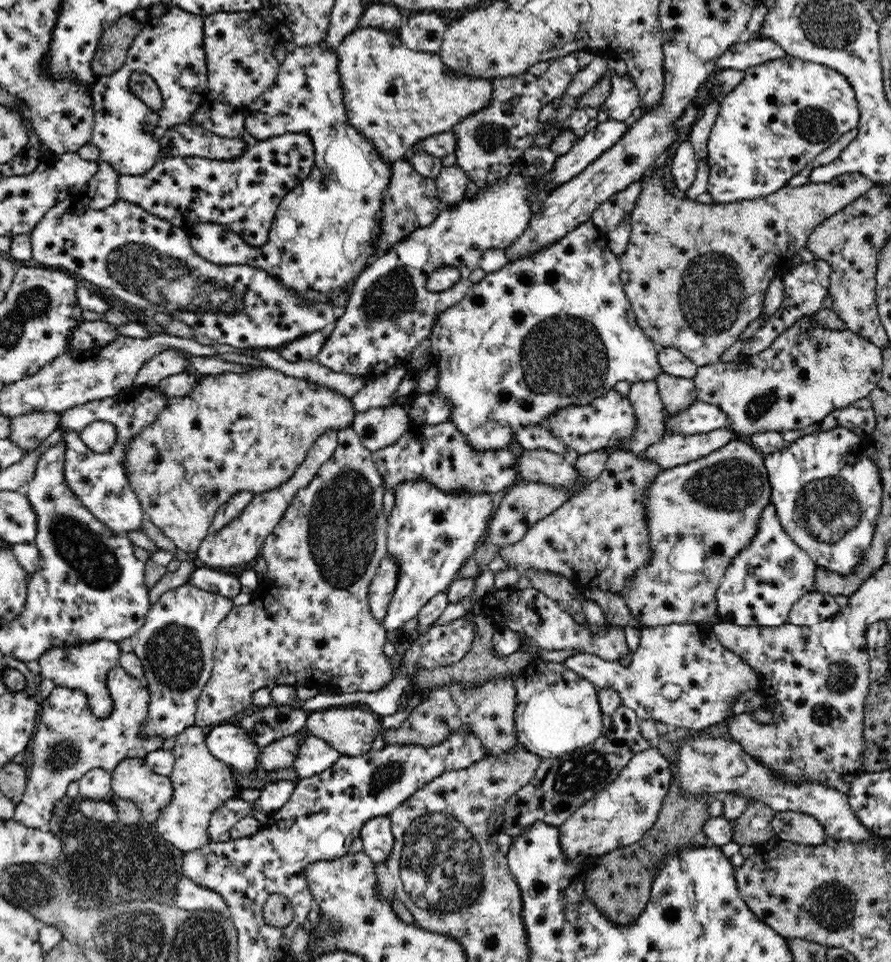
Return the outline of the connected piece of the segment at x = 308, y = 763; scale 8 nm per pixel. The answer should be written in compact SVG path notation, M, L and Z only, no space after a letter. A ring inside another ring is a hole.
M311 734L300 740L294 770L300 779L308 778L330 768L339 758L340 753L330 743Z

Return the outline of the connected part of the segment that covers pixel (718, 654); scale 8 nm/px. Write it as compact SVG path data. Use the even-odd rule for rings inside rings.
M670 624L646 627L640 631L641 642L627 667L618 661L582 652L570 655L561 663L586 678L597 690L614 689L622 705L636 712L638 721L652 719L664 722L669 728L700 730L717 725L732 715L736 702L742 696L759 690L757 672L740 656L723 647L710 626ZM668 683L682 689L676 701L662 695L662 688Z

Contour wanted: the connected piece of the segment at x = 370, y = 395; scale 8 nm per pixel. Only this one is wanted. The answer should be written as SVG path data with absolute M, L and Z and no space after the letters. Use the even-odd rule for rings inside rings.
M389 368L386 372L368 380L366 386L352 398L354 408L358 413L366 412L374 407L401 405L405 397L394 398L398 384L407 368Z

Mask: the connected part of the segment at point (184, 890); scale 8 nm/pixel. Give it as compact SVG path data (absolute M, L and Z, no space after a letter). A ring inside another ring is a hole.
M180 877L178 879L172 904L184 910L220 911L220 913L230 916L229 909L220 894L209 888L198 886L188 877Z

